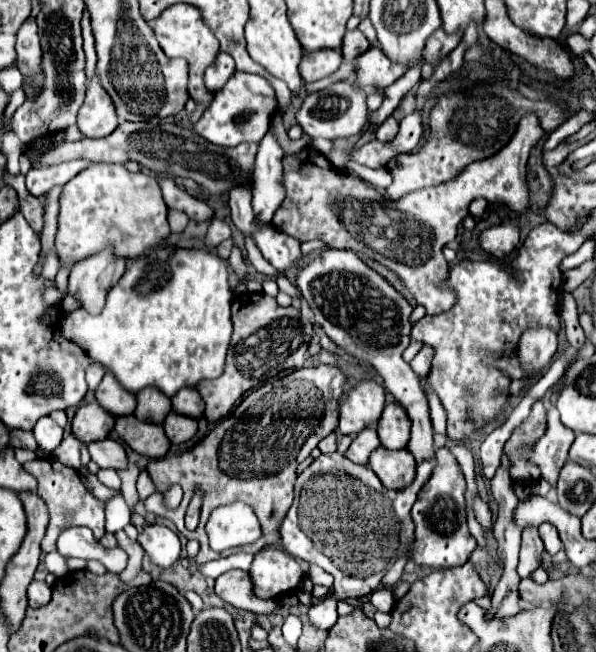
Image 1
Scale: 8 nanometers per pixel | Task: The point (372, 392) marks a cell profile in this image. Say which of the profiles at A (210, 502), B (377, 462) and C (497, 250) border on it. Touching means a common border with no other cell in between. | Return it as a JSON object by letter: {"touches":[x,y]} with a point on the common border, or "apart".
{"A":{"touches":[338,411]},"B":"apart","C":"apart"}

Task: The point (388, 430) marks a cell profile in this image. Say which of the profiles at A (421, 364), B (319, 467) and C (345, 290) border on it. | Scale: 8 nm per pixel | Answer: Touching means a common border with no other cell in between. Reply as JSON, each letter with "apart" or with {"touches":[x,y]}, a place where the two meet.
{"A":"apart","B":"apart","C":{"touches":[409,420]}}

